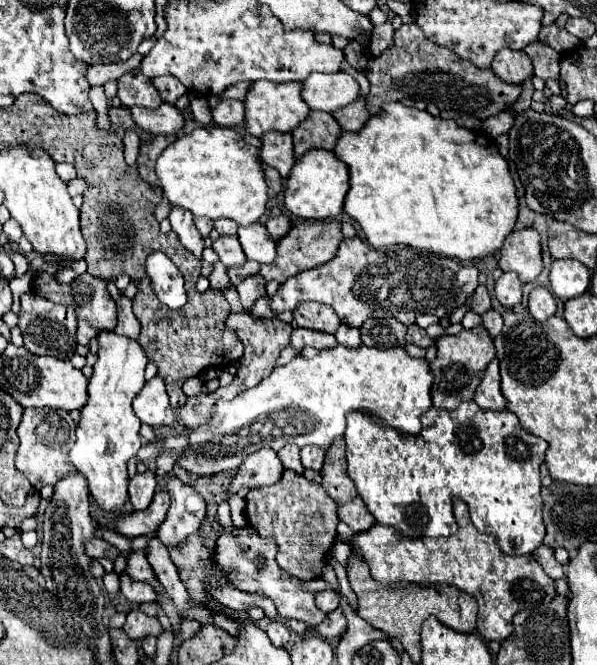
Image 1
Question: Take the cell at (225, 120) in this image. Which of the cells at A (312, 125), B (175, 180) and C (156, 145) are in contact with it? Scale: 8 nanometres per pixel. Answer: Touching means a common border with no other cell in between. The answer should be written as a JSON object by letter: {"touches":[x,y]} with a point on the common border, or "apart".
{"A":"apart","B":{"touches":[222,126]},"C":"apart"}

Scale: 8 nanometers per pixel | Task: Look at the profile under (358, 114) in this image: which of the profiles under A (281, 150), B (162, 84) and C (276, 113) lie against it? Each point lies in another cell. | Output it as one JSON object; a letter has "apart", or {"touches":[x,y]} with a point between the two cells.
{"A":"apart","B":"apart","C":"apart"}

